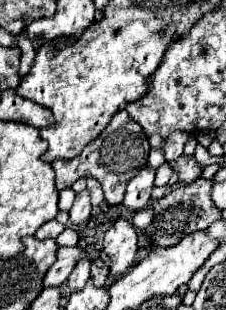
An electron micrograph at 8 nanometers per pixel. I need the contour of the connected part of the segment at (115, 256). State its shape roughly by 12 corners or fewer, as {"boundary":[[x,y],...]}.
{"boundary":[[117,219],[103,239],[109,279],[137,263],[139,241],[129,221]]}

